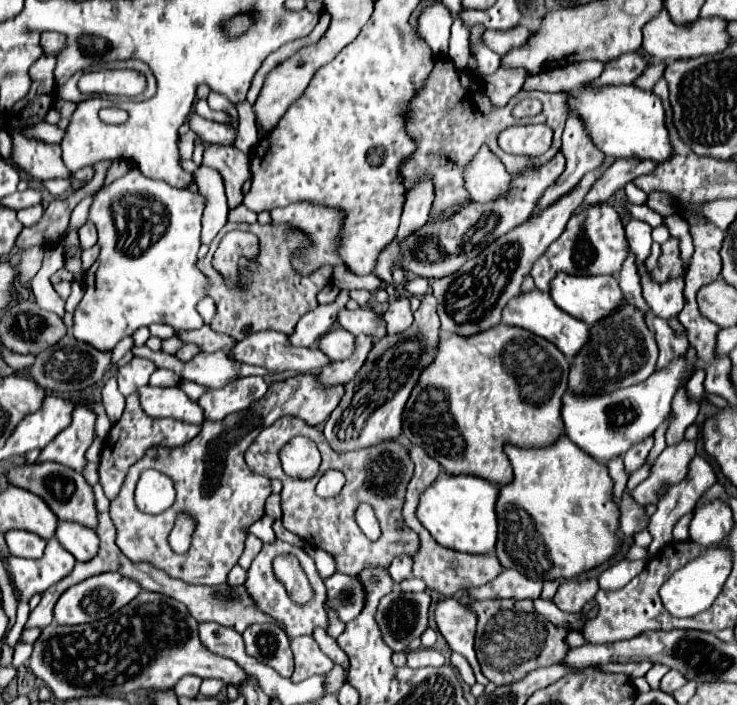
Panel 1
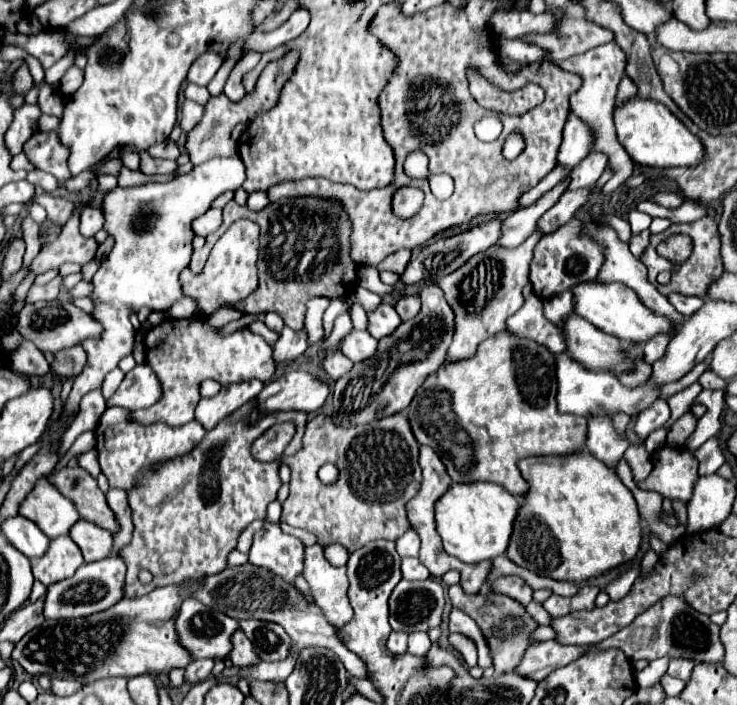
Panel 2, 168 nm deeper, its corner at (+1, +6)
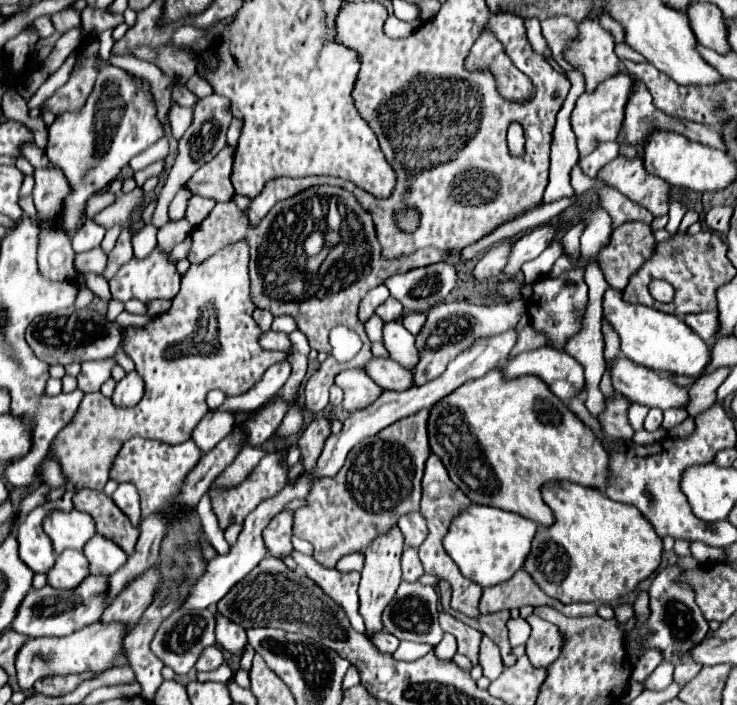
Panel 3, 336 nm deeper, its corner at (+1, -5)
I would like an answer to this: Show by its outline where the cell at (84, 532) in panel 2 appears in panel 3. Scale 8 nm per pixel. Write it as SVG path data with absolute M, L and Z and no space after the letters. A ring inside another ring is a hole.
M94 535L84 545L84 555L90 563L92 575L112 575L128 559L128 555L114 541L110 541L102 535Z

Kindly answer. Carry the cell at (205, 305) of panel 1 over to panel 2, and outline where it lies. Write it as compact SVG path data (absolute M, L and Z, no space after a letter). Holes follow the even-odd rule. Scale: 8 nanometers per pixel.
M182 298L178 300L178 304L174 304L172 310L168 310L170 318L188 318L192 316L196 310L196 302L192 298Z

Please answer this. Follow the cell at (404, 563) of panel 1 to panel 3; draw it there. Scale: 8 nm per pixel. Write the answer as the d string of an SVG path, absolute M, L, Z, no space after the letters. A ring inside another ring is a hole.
M418 511L416 513L410 513L410 515L404 515L398 521L398 529L404 535L404 547L418 549L422 545L422 541L426 539L426 535L428 535L426 521L422 519L422 515Z

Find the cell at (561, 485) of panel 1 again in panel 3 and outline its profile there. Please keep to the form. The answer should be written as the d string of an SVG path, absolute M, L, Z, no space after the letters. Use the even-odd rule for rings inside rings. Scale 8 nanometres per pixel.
M570 481L544 485L542 499L552 509L554 523L546 529L536 531L532 539L532 549L524 561L524 569L546 595L562 603L612 603L628 595L660 565L662 539L656 535L654 527L650 527L650 521L636 507L608 499L600 489L584 487Z

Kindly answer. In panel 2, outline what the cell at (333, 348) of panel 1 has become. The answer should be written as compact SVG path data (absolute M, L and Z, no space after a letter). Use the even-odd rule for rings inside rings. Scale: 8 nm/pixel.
M352 330L342 338L342 354L346 354L352 362L362 362L378 352L378 340L370 336L370 332Z

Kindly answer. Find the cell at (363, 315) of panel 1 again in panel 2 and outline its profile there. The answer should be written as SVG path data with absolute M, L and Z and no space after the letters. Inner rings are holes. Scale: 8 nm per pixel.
M382 302L372 314L368 314L368 332L376 338L376 340L382 340L386 336L390 336L398 324L402 322L400 316L396 314L394 306L388 304L388 302Z

